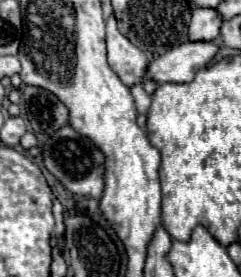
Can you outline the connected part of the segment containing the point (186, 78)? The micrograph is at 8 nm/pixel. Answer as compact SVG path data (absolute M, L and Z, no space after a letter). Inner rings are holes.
M184 42L180 48L172 48L172 52L164 52L164 56L152 60L146 76L158 84L190 82L198 70L208 66L216 52L216 42Z

